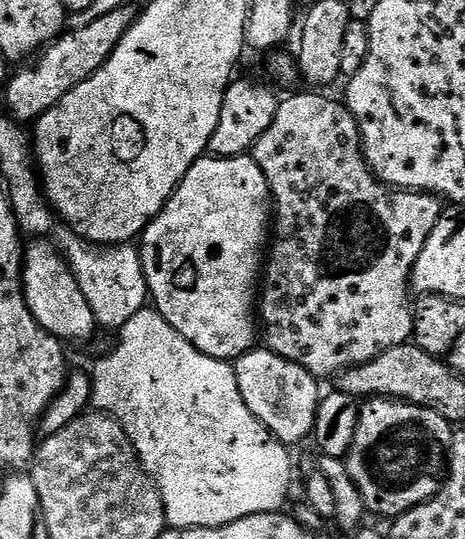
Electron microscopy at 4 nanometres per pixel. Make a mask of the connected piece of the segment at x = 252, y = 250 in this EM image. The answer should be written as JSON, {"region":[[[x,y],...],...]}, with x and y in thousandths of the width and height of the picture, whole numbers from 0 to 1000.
{"region":[[[439,289],[398,319],[355,386],[308,429],[303,473],[323,558],[331,573],[441,660],[497,672],[535,655],[551,640],[553,532],[570,494],[570,458],[585,412],[583,351],[546,291]]]}

